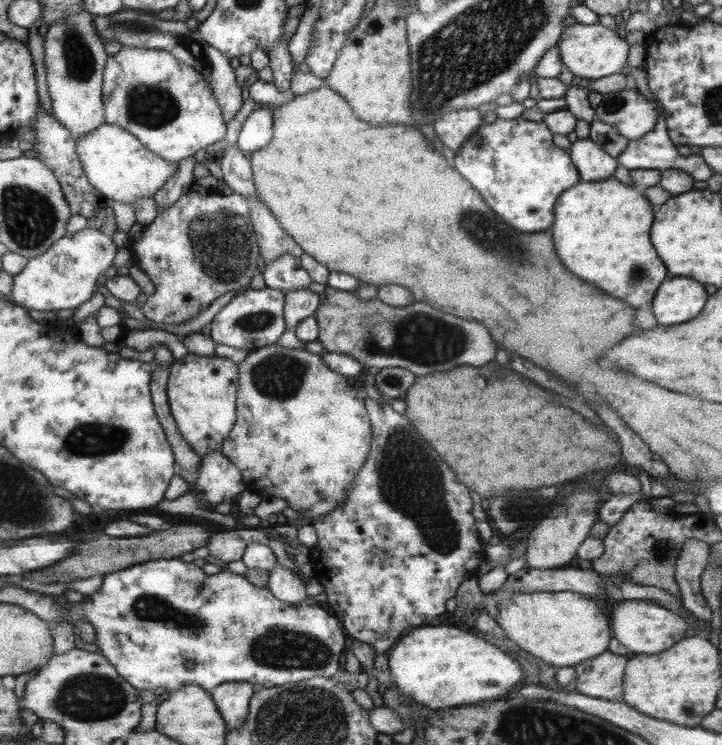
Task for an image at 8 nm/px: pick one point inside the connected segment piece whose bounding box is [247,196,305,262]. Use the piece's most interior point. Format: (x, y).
(274, 241)

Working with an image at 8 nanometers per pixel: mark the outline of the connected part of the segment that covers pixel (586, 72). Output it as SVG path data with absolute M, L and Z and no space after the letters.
M575 23L563 30L563 36L557 44L564 66L575 76L587 79L589 82L603 79L611 75L622 74L628 58L628 44L622 35L603 26L601 23Z

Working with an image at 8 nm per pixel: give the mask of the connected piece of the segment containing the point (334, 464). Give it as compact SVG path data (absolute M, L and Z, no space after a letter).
M277 343L249 351L240 363L240 424L219 450L242 474L246 491L263 500L284 498L302 515L303 524L326 515L347 499L370 456L370 424L364 402L342 373L332 369L321 355Z

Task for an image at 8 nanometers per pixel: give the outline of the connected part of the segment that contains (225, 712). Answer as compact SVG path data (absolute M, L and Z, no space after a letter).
M232 681L210 690L215 704L227 721L228 729L244 726L250 714L251 700L254 698L254 685L250 682Z

